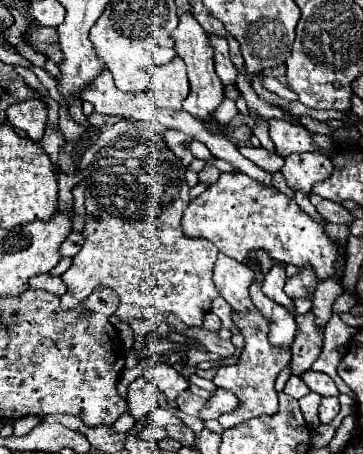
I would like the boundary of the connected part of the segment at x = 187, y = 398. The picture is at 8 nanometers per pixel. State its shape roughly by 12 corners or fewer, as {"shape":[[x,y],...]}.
{"shape":[[192,391],[178,395],[178,409],[198,417],[206,399]]}

